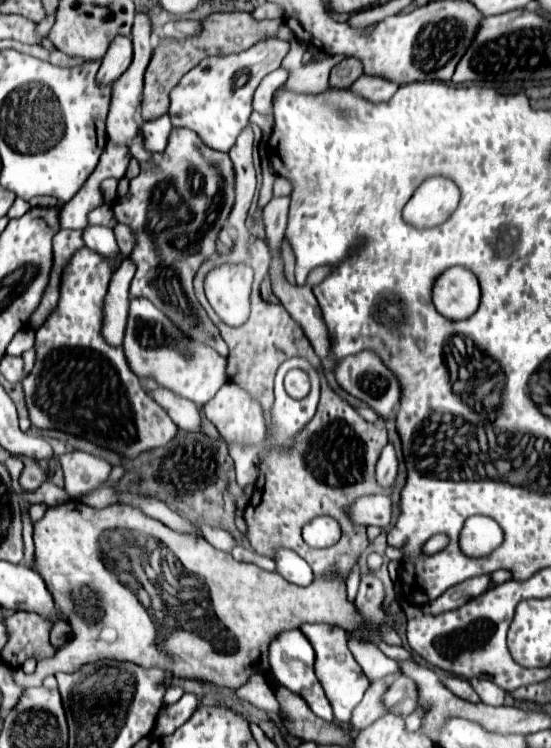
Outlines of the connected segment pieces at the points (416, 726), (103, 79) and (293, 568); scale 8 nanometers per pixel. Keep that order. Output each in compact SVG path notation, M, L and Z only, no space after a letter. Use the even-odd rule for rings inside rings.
M423 706L424 708L424 715L422 715L422 708L420 708L418 710L418 707L412 712L410 713L406 718L405 718L405 726L406 726L406 730L411 731L411 732L415 732L418 731L422 725L424 716L425 716L425 710L426 707Z
M120 36L118 40L114 40L114 44L110 44L106 56L102 58L100 70L96 74L98 84L106 86L118 80L128 70L130 64L132 64L132 40L126 36Z
M276 548L272 558L276 562L276 572L285 580L306 586L313 581L314 575L308 562L304 558L300 558L296 552L292 552L288 548Z

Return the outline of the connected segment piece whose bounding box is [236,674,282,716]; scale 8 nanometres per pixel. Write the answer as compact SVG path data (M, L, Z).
M252 674L250 680L236 690L236 694L244 700L248 700L250 704L254 704L256 708L262 708L266 710L268 714L276 714L276 716L282 716L280 712L280 704L274 696L274 688L270 686L268 678L264 674Z

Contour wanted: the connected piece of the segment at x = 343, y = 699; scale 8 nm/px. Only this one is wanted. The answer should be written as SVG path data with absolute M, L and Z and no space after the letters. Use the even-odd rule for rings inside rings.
M302 624L300 626L302 634L310 640L314 652L316 652L316 676L334 708L334 718L338 724L348 724L352 718L354 708L360 704L366 688L370 686L368 678L364 676L362 670L358 670L358 662L354 660L352 652L348 650L346 644L346 632L340 626L330 626L330 624Z

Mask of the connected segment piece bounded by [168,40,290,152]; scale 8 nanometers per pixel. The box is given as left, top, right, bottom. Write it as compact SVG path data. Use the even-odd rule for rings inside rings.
M266 40L234 56L212 56L202 60L202 64L192 68L170 92L168 116L172 126L194 130L210 148L228 152L242 128L248 126L252 114L252 96L258 84L266 74L280 68L288 50L288 42Z

